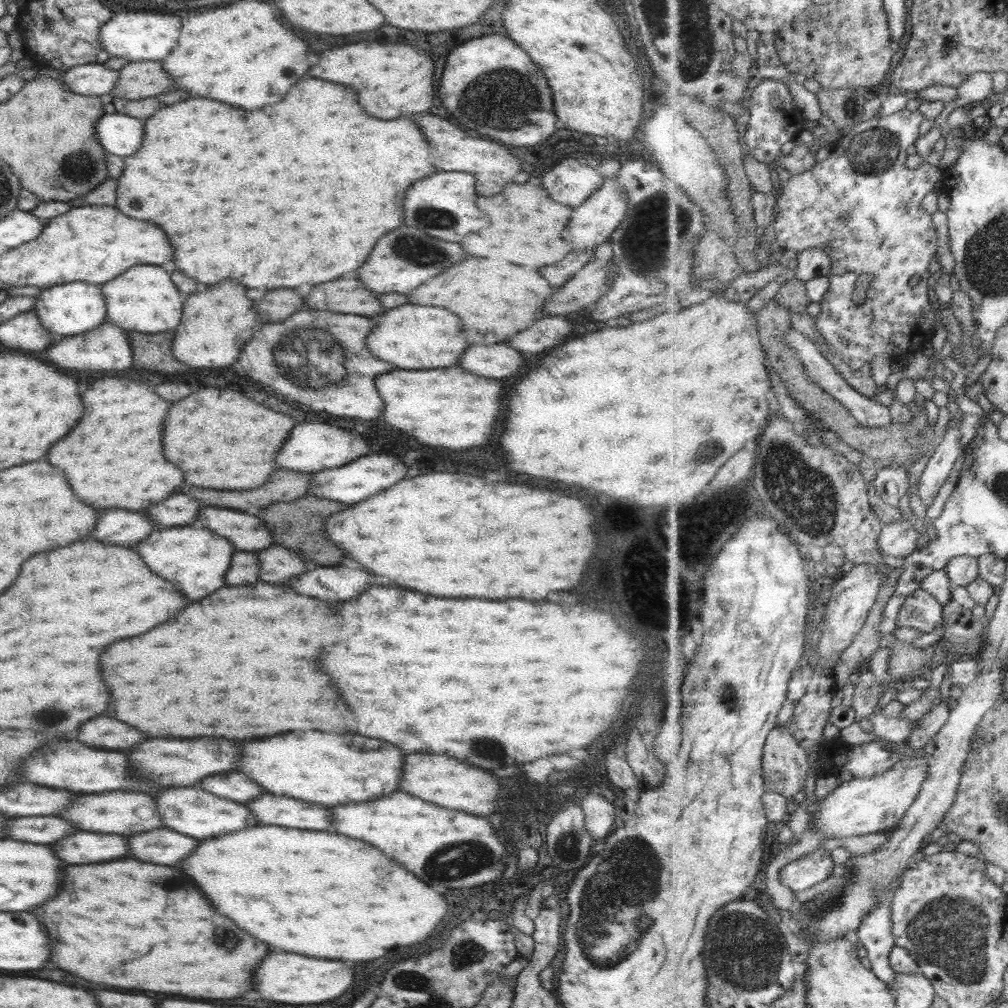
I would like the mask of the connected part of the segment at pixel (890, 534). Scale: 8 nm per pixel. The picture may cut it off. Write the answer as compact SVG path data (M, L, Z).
M908 519L883 525L878 542L879 550L894 562L904 561L917 549L919 536Z

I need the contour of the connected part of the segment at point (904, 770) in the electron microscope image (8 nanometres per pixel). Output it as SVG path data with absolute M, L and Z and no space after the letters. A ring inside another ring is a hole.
M927 753L924 757L907 757L894 768L872 777L855 777L840 781L839 786L823 797L818 810L813 814L814 828L828 838L849 838L863 834L888 833L906 816L911 805L919 796L923 781L928 777L930 768Z

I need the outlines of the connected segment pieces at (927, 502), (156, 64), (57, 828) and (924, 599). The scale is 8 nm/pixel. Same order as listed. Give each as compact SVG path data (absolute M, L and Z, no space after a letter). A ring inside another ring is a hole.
M950 419L947 430L944 433L944 439L931 455L924 473L920 476L920 487L917 492L925 508L931 506L945 484L945 480L953 473L953 468L957 460L964 456L964 450L961 450L961 430L959 423Z
M160 61L125 63L117 71L117 80L110 90L113 99L141 100L171 90L171 80L163 72Z
M55 816L12 817L4 824L3 838L31 842L31 844L51 844L73 832L70 822L63 822Z
M927 589L916 590L905 599L897 623L929 634L944 624L942 603Z

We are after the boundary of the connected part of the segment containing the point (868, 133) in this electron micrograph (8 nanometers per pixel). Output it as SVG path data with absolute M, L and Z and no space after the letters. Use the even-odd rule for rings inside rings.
M901 109L896 113L881 117L880 119L866 119L863 122L857 123L851 130L843 136L841 140L837 140L832 145L832 150L829 156L819 162L815 163L813 168L806 170L798 175L790 175L788 180L783 183L782 194L778 197L775 202L780 210L779 216L774 222L774 232L776 234L776 242L781 248L796 250L798 253L804 250L809 250L811 248L821 248L831 257L831 272L828 274L828 282L830 283L828 290L824 294L820 303L820 314L815 319L815 326L817 331L824 337L827 342L826 346L819 345L823 351L827 351L827 346L829 346L829 358L830 361L835 365L835 368L845 377L847 382L852 384L853 388L856 388L861 395L865 395L867 399L873 401L883 399L884 391L878 386L874 379L873 372L873 360L878 356L889 356L893 361L895 358L900 358L900 356L909 356L913 352L918 350L923 350L927 343L931 342L933 334L935 334L935 320L937 320L937 308L931 304L929 296L927 295L927 280L933 272L932 262L935 258L940 244L938 243L939 235L935 225L932 221L932 214L926 212L921 208L921 202L923 198L927 197L929 192L935 190L937 182L943 182L946 177L945 169L938 169L933 167L922 166L916 169L909 169L903 162L907 162L907 148L909 146L915 146L917 139L920 137L919 126L923 122L923 114L919 110L906 110ZM859 274L871 274L872 280L869 283L868 289L866 291L866 300L862 305L857 305L853 302L853 290L855 290L855 284L857 284L857 278ZM913 276L919 276L920 281L914 287L909 286L909 280Z

